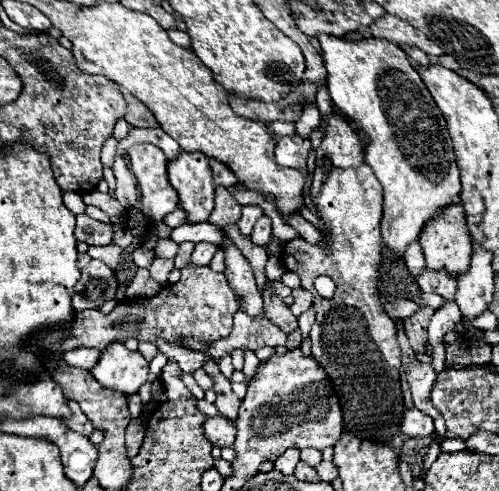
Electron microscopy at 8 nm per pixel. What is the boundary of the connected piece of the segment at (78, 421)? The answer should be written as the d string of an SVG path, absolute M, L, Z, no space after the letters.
M68 400L68 408L72 410L72 416L70 416L70 420L64 420L64 424L66 424L70 430L74 430L74 432L80 432L80 434L84 434L84 436L90 436L94 428L92 428L90 420L86 418L86 414L80 410L80 406L78 406L74 400Z

